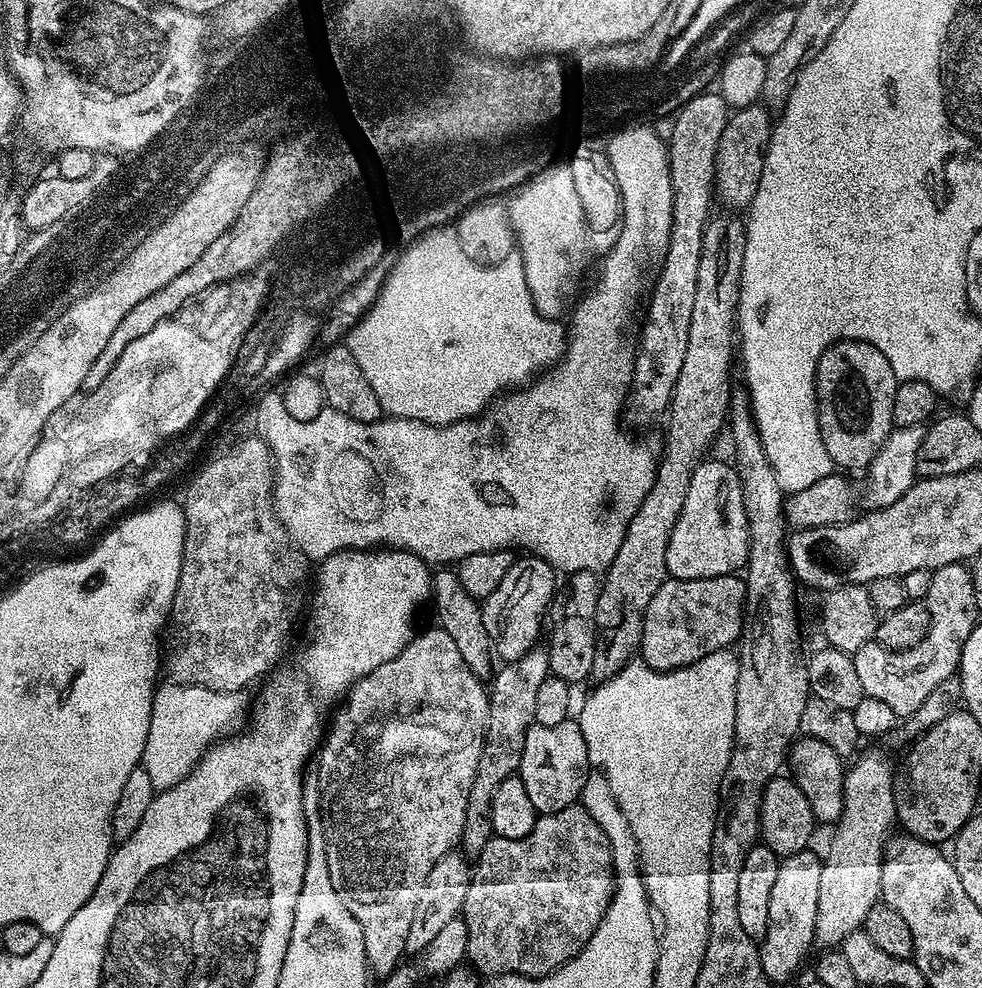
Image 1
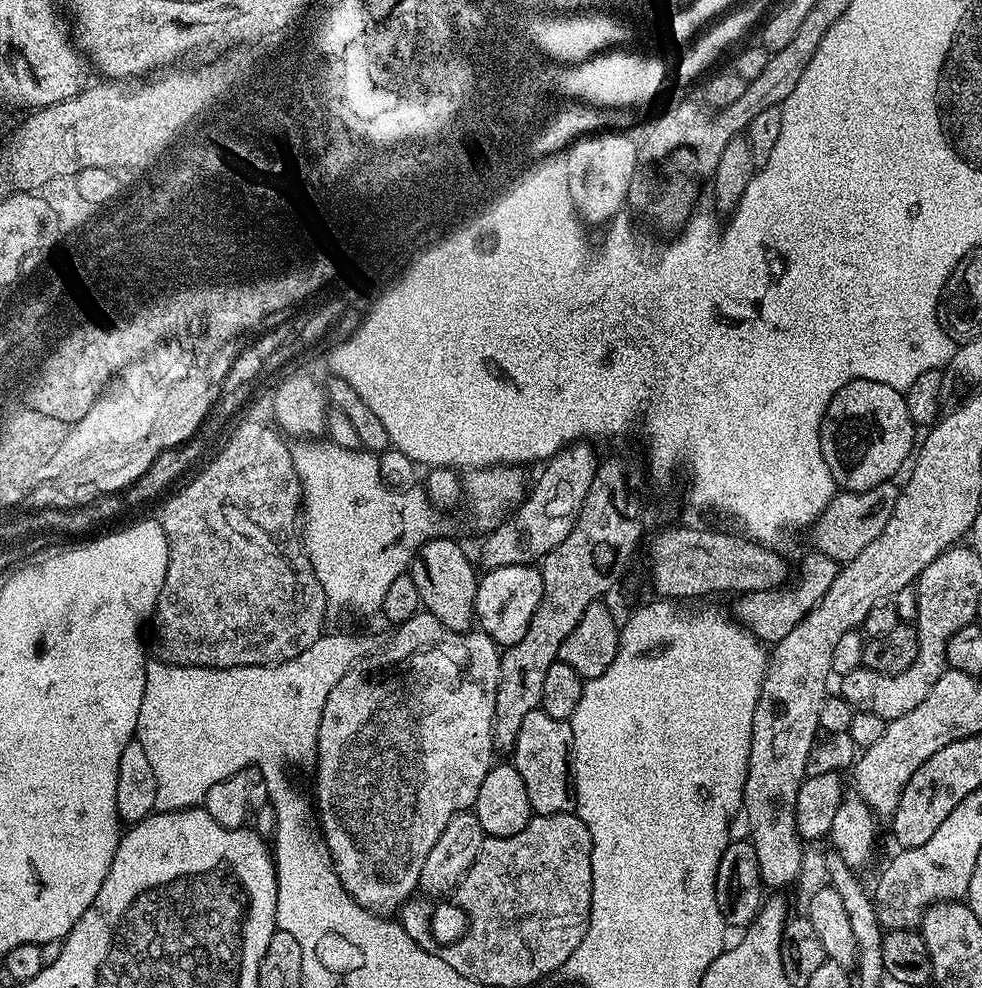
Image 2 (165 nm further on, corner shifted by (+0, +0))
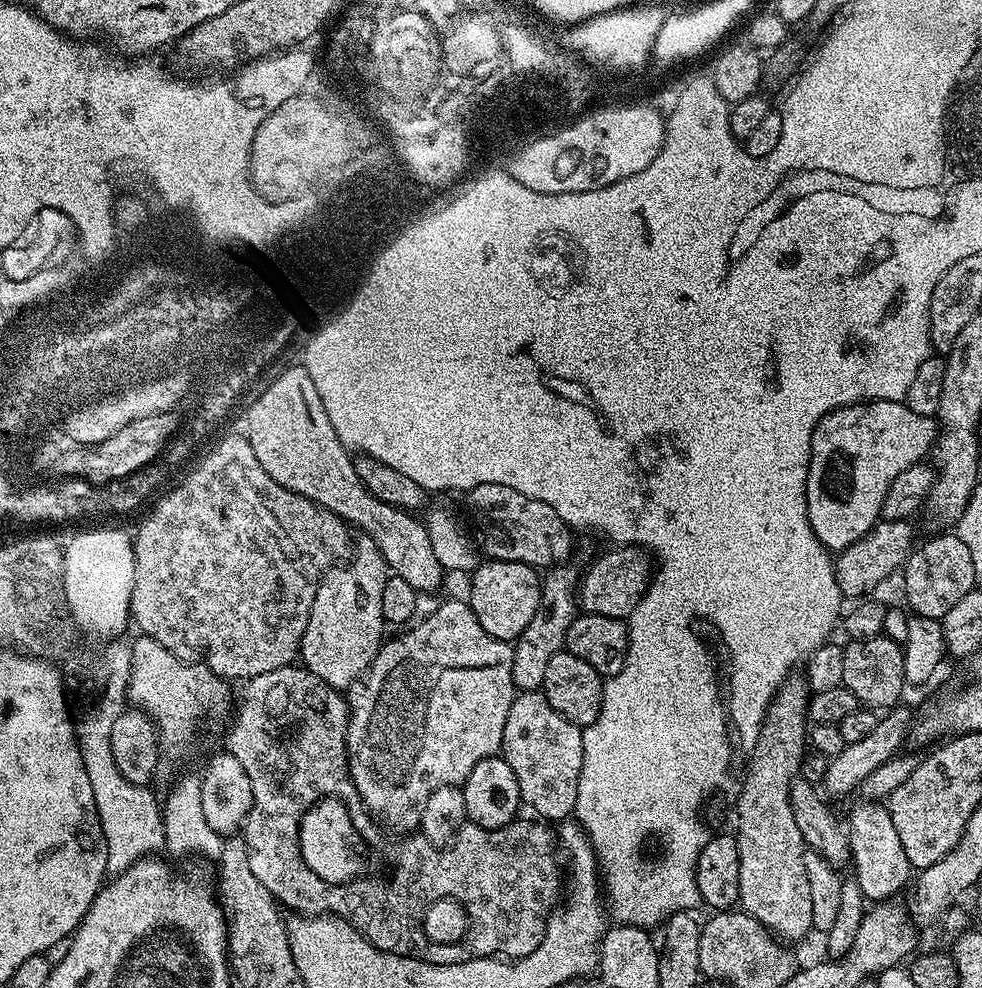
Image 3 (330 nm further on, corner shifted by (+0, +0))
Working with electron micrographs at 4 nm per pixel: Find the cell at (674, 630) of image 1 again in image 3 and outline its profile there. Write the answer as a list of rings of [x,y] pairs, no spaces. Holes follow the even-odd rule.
[[[881,519],[871,532],[866,533],[858,542],[843,548],[835,557],[834,567],[836,569],[836,581],[840,591],[845,597],[864,598],[872,592],[887,576],[892,576],[901,571],[908,555],[912,553],[917,543],[916,532],[912,529],[913,521],[907,520],[886,520]]]

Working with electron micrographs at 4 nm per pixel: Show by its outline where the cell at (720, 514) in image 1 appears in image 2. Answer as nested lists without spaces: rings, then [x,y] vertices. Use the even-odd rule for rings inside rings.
[[[895,481],[879,483],[868,491],[836,493],[822,514],[811,525],[813,547],[815,551],[826,554],[831,560],[845,564],[857,557],[878,538],[882,529],[892,517],[894,505],[900,497],[900,488]]]

